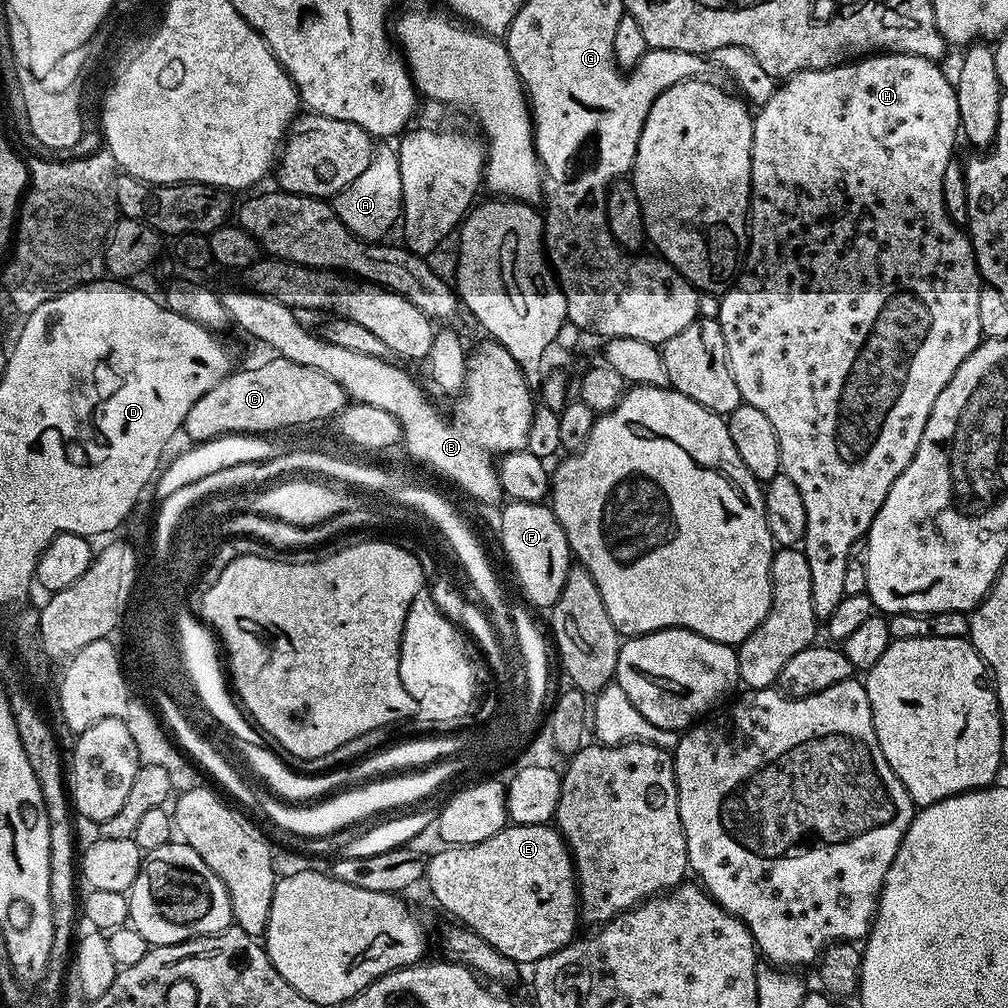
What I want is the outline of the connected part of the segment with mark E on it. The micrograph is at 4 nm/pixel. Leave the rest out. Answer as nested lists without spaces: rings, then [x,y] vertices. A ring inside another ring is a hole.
[[[509,823],[498,834],[486,838],[486,842],[444,846],[439,850],[441,852],[434,853],[432,857],[429,855],[426,860],[426,884],[428,880],[428,888],[432,891],[433,898],[436,899],[454,919],[456,919],[453,921],[459,922],[463,927],[469,928],[471,932],[476,932],[482,938],[486,938],[486,942],[490,942],[490,946],[494,946],[494,950],[506,954],[506,958],[510,958],[516,964],[521,966],[532,966],[535,965],[536,961],[546,958],[550,954],[554,954],[558,950],[562,950],[566,945],[572,943],[574,937],[577,935],[576,920],[578,924],[578,885],[576,883],[576,865],[572,862],[572,854],[568,850],[568,843],[564,841],[564,837],[560,835],[559,831],[557,831],[551,823]]]

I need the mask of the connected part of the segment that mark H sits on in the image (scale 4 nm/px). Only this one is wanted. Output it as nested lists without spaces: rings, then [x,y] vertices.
[[[885,52],[885,53],[883,53],[883,54],[869,54],[869,55],[867,55],[867,56],[865,56],[865,57],[863,57],[863,58],[861,58],[861,59],[859,59],[859,60],[857,60],[857,61],[855,61],[855,62],[849,62],[849,63],[847,63],[847,64],[833,64],[833,65],[832,65],[832,67],[831,67],[831,68],[811,68],[811,69],[810,69],[810,70],[806,70],[806,71],[805,71],[805,72],[796,72],[796,73],[795,73],[795,74],[794,74],[794,75],[793,75],[793,76],[789,76],[789,77],[787,77],[787,79],[785,79],[785,80],[784,80],[784,81],[783,81],[783,83],[781,83],[781,84],[780,84],[780,85],[779,85],[779,86],[777,86],[777,87],[776,87],[776,89],[774,89],[774,90],[773,90],[773,94],[772,94],[772,95],[771,95],[771,96],[770,96],[770,100],[769,100],[769,101],[768,101],[768,102],[766,102],[766,103],[765,103],[765,104],[764,104],[764,105],[762,105],[762,106],[760,106],[760,107],[759,107],[759,108],[758,108],[758,111],[757,111],[757,112],[756,112],[756,113],[755,113],[755,116],[754,116],[754,119],[753,119],[753,121],[752,121],[752,199],[751,199],[751,201],[750,201],[750,231],[749,231],[749,234],[748,234],[748,238],[747,238],[747,241],[746,241],[746,255],[745,255],[745,256],[744,256],[744,257],[743,257],[743,260],[742,260],[742,271],[741,271],[741,272],[740,272],[740,273],[739,273],[739,275],[737,275],[737,277],[736,277],[736,279],[735,279],[735,281],[734,281],[734,283],[733,283],[733,285],[732,285],[732,287],[731,287],[731,288],[729,288],[729,289],[728,289],[728,291],[727,291],[727,292],[725,292],[725,293],[723,293],[723,295],[721,295],[721,296],[720,296],[720,314],[719,314],[719,317],[718,317],[718,319],[719,319],[719,321],[720,321],[720,325],[721,325],[721,326],[722,326],[722,334],[723,334],[723,335],[724,335],[724,337],[725,337],[725,338],[726,338],[726,354],[727,354],[727,355],[728,355],[728,365],[729,365],[729,366],[730,366],[730,374],[734,374],[734,383],[735,383],[735,384],[737,384],[737,385],[738,385],[738,394],[739,394],[739,395],[740,395],[740,398],[741,398],[741,401],[743,401],[743,403],[745,403],[745,404],[749,404],[749,405],[750,405],[750,406],[755,406],[755,407],[756,407],[756,408],[757,408],[757,409],[758,409],[758,410],[762,410],[762,414],[766,414],[766,419],[768,419],[768,421],[769,421],[769,422],[770,422],[770,423],[772,423],[772,425],[774,425],[774,434],[778,434],[778,450],[779,450],[779,451],[780,451],[780,466],[781,466],[781,469],[782,469],[782,472],[783,472],[783,475],[786,475],[786,476],[788,476],[788,477],[789,477],[789,478],[790,478],[790,482],[794,482],[794,486],[798,486],[798,491],[800,491],[800,493],[802,493],[802,502],[803,502],[803,504],[804,504],[804,505],[805,505],[805,506],[806,506],[806,534],[805,534],[805,535],[804,535],[804,539],[803,539],[803,541],[802,541],[802,550],[803,550],[803,551],[804,551],[804,553],[805,553],[805,554],[806,554],[806,562],[810,562],[810,582],[811,582],[811,583],[812,583],[812,587],[813,587],[813,589],[814,589],[814,610],[815,610],[815,611],[816,611],[816,615],[817,615],[817,617],[820,617],[820,618],[827,618],[827,616],[829,616],[829,615],[830,615],[830,614],[834,614],[834,606],[838,606],[838,602],[842,602],[842,598],[843,598],[843,597],[844,597],[844,596],[845,596],[845,595],[844,595],[844,587],[845,587],[845,586],[846,586],[846,558],[847,558],[847,557],[848,557],[848,555],[849,555],[849,554],[850,554],[850,546],[851,546],[851,545],[852,545],[852,543],[854,543],[854,541],[856,541],[856,540],[863,540],[863,539],[865,539],[865,537],[867,537],[867,534],[868,534],[868,528],[869,528],[869,527],[870,527],[870,525],[871,525],[871,524],[872,524],[872,523],[873,523],[873,522],[874,522],[874,518],[875,518],[875,517],[876,517],[876,515],[877,515],[877,514],[878,514],[878,510],[879,510],[879,509],[880,509],[880,507],[881,507],[881,506],[882,506],[882,502],[886,502],[886,494],[890,494],[890,486],[894,486],[894,478],[898,478],[898,474],[902,474],[902,470],[906,470],[906,466],[910,466],[910,458],[914,458],[914,450],[918,450],[918,441],[920,441],[920,440],[921,440],[921,439],[922,439],[922,430],[926,430],[926,418],[930,418],[930,410],[934,410],[934,402],[935,402],[935,400],[936,400],[936,399],[938,399],[938,394],[942,394],[942,386],[946,386],[946,382],[950,382],[950,378],[954,378],[954,370],[955,370],[955,369],[956,369],[956,368],[957,368],[957,367],[958,367],[958,366],[962,366],[962,362],[963,362],[963,361],[964,361],[964,359],[965,359],[965,358],[967,358],[967,357],[968,357],[968,356],[969,356],[969,355],[970,355],[970,353],[972,353],[972,352],[973,352],[973,351],[974,351],[974,349],[976,349],[976,347],[978,347],[978,346],[979,346],[979,344],[980,344],[980,342],[981,342],[981,339],[982,339],[982,337],[981,337],[981,334],[980,334],[980,331],[979,331],[979,330],[977,330],[977,328],[976,328],[976,324],[977,324],[977,322],[978,322],[978,294],[979,294],[979,293],[980,293],[980,290],[981,290],[981,287],[982,287],[982,281],[981,281],[981,279],[980,279],[980,271],[979,271],[979,270],[978,270],[978,266],[977,266],[977,265],[976,265],[976,264],[975,264],[975,263],[974,263],[974,257],[973,257],[973,255],[972,255],[972,241],[971,241],[971,239],[969,239],[969,238],[970,238],[970,237],[969,237],[969,235],[968,235],[968,233],[967,233],[967,231],[965,231],[965,229],[964,229],[964,228],[963,228],[963,227],[961,227],[961,225],[958,225],[958,224],[953,224],[953,223],[951,223],[951,221],[952,221],[952,220],[951,220],[951,218],[950,218],[950,214],[949,214],[949,213],[948,213],[948,211],[947,211],[947,210],[946,210],[946,202],[945,202],[945,201],[944,201],[944,200],[942,200],[942,199],[941,199],[941,198],[940,198],[940,176],[941,176],[941,175],[942,175],[942,174],[946,174],[946,166],[947,166],[947,165],[948,165],[948,163],[950,163],[950,156],[948,156],[948,151],[950,151],[950,150],[951,150],[951,148],[952,148],[952,147],[954,147],[954,146],[955,146],[955,144],[956,144],[956,136],[957,136],[957,140],[958,140],[958,121],[957,121],[957,119],[956,119],[956,90],[955,90],[955,87],[952,87],[952,86],[950,86],[950,80],[949,80],[949,77],[948,77],[948,80],[947,80],[947,78],[946,78],[946,77],[944,77],[944,76],[943,76],[943,74],[942,74],[942,73],[940,73],[940,67],[941,67],[941,65],[940,65],[940,64],[939,64],[939,63],[937,63],[937,61],[935,61],[935,60],[927,60],[927,59],[926,59],[926,58],[922,58],[922,57],[921,57],[921,56],[915,56],[915,55],[914,55],[914,54],[906,54],[906,53],[905,53],[905,52]]]

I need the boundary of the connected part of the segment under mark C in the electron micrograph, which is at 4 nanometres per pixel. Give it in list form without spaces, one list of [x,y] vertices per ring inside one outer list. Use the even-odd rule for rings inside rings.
[[[273,355],[271,359],[266,361],[265,364],[256,364],[253,368],[244,368],[241,372],[233,370],[229,372],[226,378],[222,378],[218,382],[218,386],[214,386],[214,390],[206,390],[206,394],[202,394],[202,398],[198,398],[198,402],[194,402],[194,406],[190,406],[190,410],[184,419],[183,435],[188,435],[189,441],[199,442],[201,440],[213,440],[219,436],[229,436],[232,432],[248,432],[252,436],[276,434],[279,433],[276,432],[279,428],[296,428],[299,424],[320,424],[323,420],[331,421],[349,403],[348,395],[344,392],[342,386],[338,386],[338,382],[334,382],[334,378],[322,374],[322,370],[314,370],[314,366],[302,366],[302,362],[290,362],[278,355]]]

